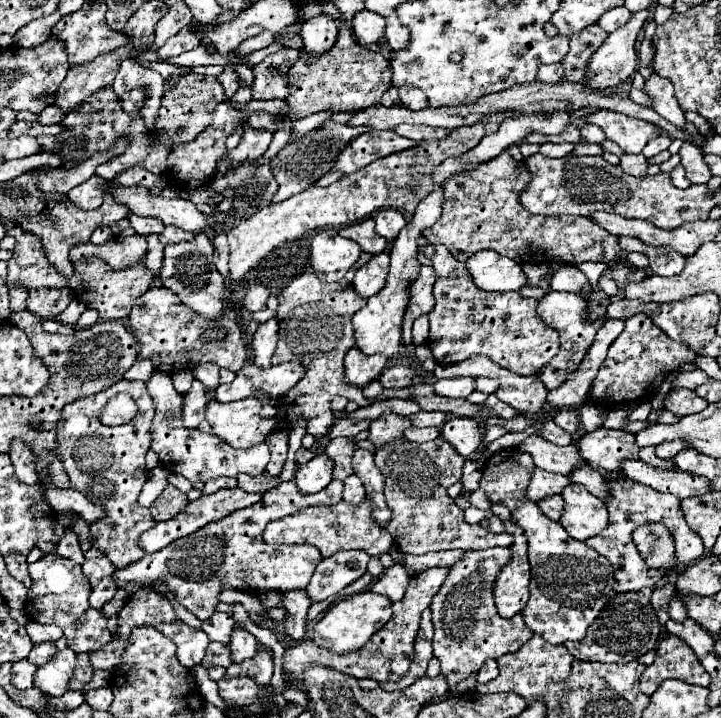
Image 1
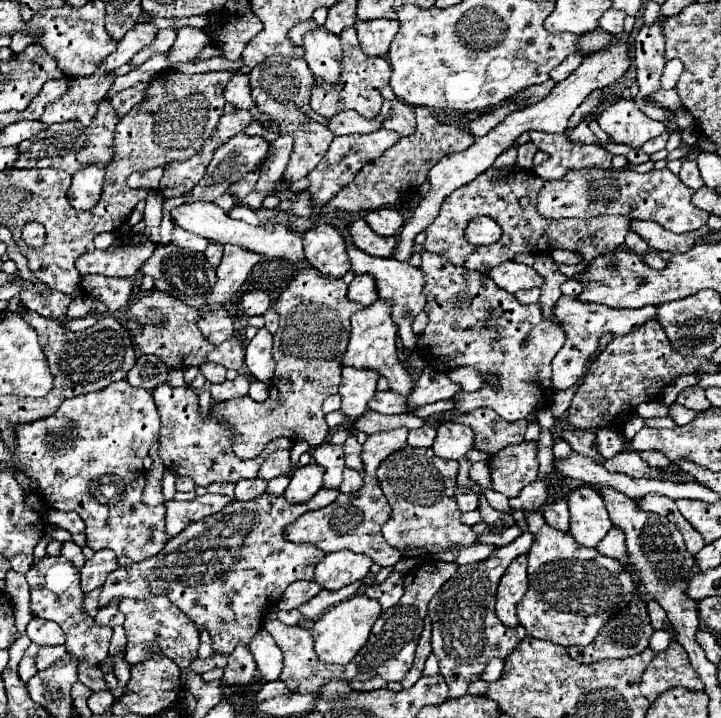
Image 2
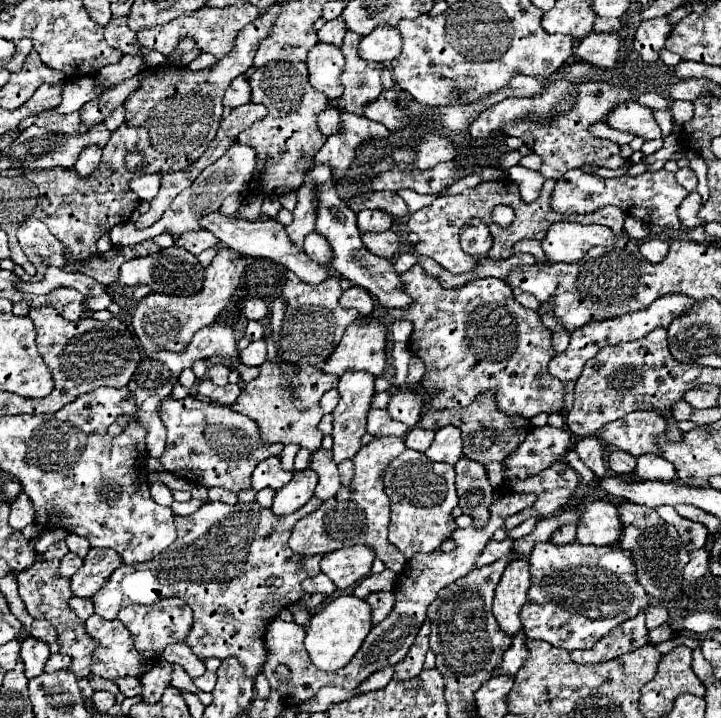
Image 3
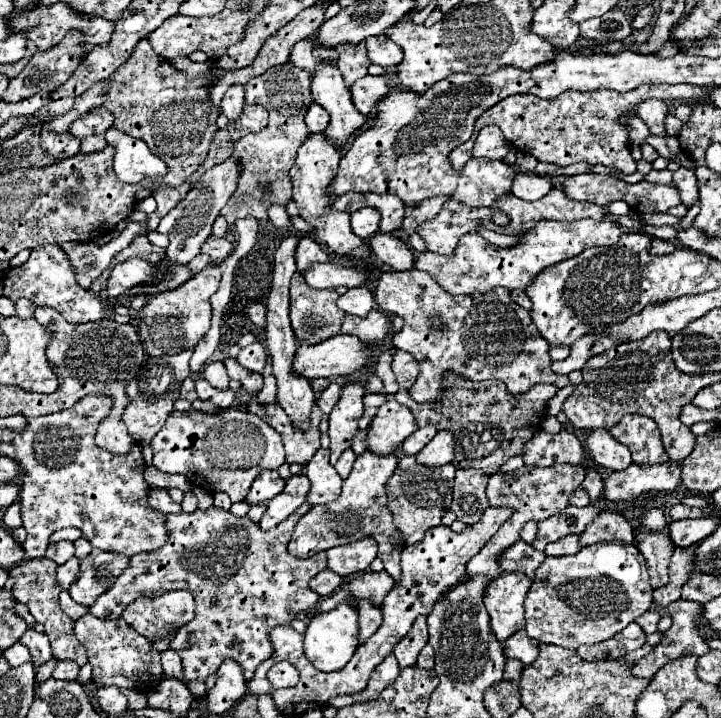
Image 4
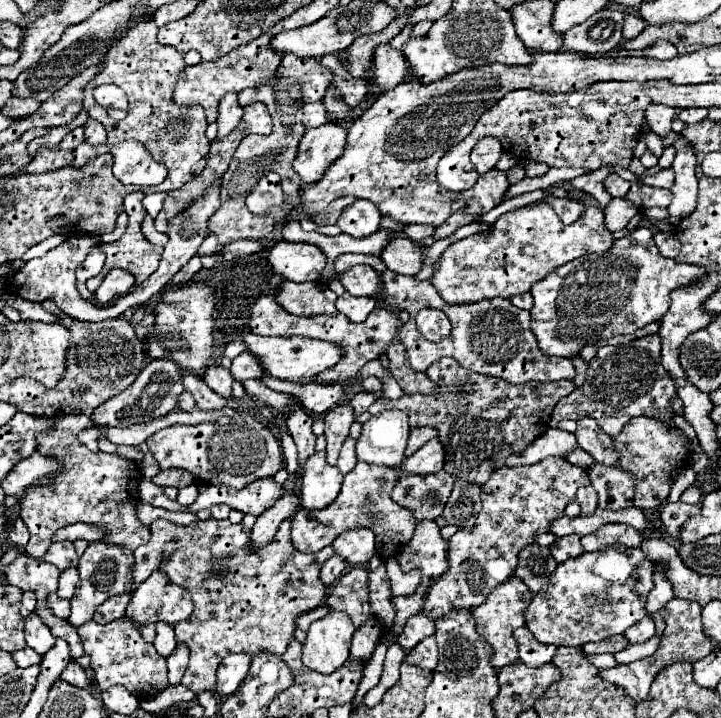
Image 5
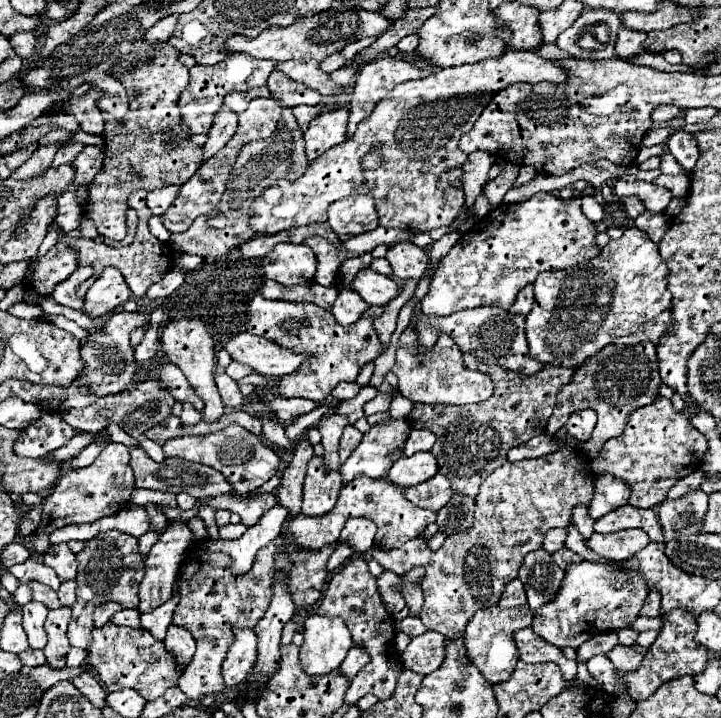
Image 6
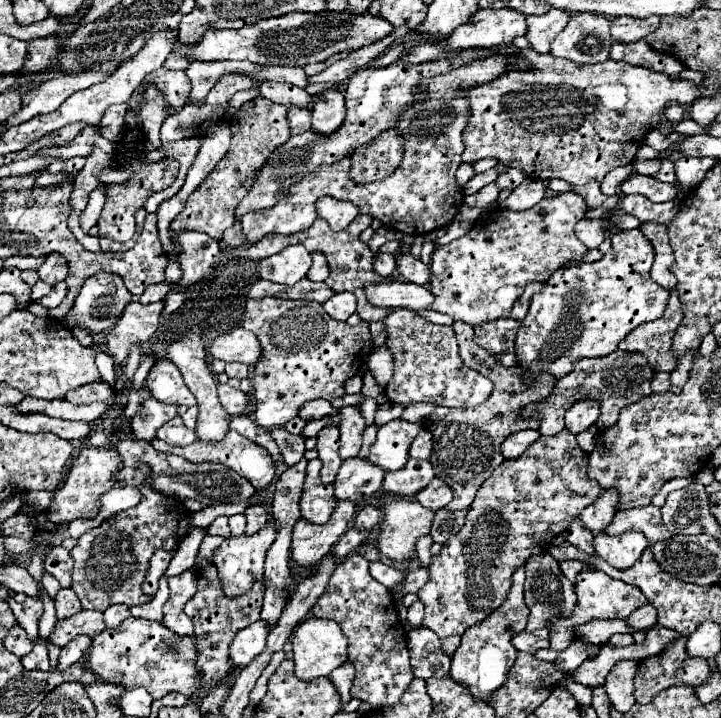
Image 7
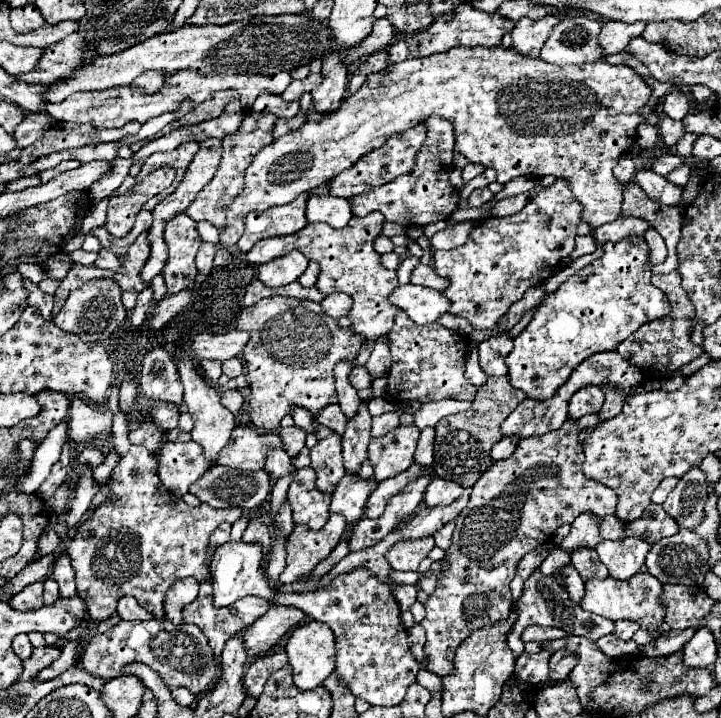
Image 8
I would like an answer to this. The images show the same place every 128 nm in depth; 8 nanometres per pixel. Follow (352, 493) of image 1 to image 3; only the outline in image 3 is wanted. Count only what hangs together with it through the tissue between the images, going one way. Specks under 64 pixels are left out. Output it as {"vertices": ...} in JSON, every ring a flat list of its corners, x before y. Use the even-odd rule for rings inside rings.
{"vertices":[[352,460,340,462,338,468,340,468,340,476,342,476,342,486,350,486,352,476,354,476,354,464,352,464]]}

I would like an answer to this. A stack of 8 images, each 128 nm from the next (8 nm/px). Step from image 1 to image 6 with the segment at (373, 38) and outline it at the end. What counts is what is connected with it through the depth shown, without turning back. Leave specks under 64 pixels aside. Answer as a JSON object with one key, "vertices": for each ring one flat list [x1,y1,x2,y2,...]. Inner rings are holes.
{"vertices":[[382,56,366,62,356,76,356,84,350,94,352,102,348,104,348,136,354,134,358,122,372,114,372,108,382,100,386,92,390,92,400,82,416,80,420,76,424,76,424,72,402,58]]}

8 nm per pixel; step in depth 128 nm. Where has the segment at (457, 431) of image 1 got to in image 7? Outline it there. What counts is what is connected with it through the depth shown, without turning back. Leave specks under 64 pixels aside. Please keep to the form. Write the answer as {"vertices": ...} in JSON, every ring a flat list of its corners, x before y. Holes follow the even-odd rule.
{"vertices":[[408,458,406,466,402,470,390,472,384,476,384,492,386,494,398,494,398,496,414,496,418,490,430,484,434,478,434,468,430,460,416,460]]}

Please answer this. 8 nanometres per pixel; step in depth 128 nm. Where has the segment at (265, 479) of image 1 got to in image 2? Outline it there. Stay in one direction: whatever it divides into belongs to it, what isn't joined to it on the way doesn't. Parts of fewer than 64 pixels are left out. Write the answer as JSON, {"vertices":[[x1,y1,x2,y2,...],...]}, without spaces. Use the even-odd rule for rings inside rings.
{"vertices":[[254,478,254,480,238,480,236,482,236,498,238,500,250,500,250,498,256,498,260,494,266,492,266,486,268,482,264,482,262,478]]}

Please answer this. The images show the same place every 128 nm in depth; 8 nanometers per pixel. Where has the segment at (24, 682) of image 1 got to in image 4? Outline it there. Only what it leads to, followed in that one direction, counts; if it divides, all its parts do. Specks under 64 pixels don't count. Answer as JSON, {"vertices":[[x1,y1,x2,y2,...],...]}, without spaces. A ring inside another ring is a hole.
{"vertices":[[28,629,24,636,20,638,20,642,30,650,32,656,32,664,38,668,42,664,46,664,52,658,52,648,50,648,50,641,47,634,40,634,34,629]]}

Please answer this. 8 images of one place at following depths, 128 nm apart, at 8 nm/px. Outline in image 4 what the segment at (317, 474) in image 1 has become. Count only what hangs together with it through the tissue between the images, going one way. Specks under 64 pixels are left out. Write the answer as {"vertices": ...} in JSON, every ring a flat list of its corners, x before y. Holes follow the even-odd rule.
{"vertices":[[296,474,296,476,288,478,284,490,268,502,268,510,260,520,260,528,270,530,276,524,280,524,282,520,286,520,300,504,306,502,308,490,310,490,310,482,304,474]]}

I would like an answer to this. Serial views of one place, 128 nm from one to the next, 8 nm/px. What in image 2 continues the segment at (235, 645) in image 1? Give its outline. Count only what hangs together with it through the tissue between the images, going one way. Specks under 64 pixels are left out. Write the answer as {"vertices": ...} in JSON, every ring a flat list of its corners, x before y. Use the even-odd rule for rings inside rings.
{"vertices":[[240,642,234,652,228,656,228,666,224,668,224,682,228,684,236,684,240,688,252,686,254,678,256,678,256,662,254,656,250,654,248,644]]}

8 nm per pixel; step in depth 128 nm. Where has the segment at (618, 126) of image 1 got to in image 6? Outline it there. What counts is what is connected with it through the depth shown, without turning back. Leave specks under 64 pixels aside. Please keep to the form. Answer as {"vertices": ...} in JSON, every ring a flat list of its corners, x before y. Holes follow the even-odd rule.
{"vertices":[[658,106,652,112,652,120,654,122,668,122,672,118,676,118,680,114,680,110,676,106]]}

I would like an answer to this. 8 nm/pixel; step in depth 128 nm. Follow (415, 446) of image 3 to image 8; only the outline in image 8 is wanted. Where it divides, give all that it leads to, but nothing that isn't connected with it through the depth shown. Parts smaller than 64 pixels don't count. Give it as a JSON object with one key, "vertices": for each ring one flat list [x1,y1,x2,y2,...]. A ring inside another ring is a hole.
{"vertices":[[424,428,414,452,414,462,422,466,432,466,434,462,434,428]]}

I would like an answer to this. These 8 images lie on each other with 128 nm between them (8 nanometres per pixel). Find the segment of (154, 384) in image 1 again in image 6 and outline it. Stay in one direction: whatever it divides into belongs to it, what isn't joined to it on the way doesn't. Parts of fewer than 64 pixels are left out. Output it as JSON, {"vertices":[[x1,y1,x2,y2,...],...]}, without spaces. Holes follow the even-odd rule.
{"vertices":[[230,424,212,434,170,438,162,444,162,450,168,458,184,458,190,462,212,466,230,482,236,494,246,494,246,492,254,492,256,488,260,488,266,480,270,480,276,474,278,464,280,464,278,454,262,438,258,438,256,434,252,434,250,430,238,424]]}

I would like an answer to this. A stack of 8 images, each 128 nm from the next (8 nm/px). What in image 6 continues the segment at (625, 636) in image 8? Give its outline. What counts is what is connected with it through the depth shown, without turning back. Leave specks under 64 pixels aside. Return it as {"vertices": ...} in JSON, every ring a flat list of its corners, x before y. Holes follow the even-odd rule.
{"vertices":[[658,590,648,592,648,598,644,602,640,616,660,616,660,592]]}

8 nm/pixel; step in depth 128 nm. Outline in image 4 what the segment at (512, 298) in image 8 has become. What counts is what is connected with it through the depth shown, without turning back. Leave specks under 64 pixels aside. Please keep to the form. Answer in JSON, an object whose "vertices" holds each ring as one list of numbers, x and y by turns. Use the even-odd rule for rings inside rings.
{"vertices":[[608,218,578,220,578,222,554,222,554,220,538,222,530,232,522,236,522,242,514,248,496,248,488,240,482,240,478,232,468,232,460,238,450,258,434,252,420,252,416,254,414,268,428,272,450,294,486,292,496,286,504,286,508,290,516,288,524,290,546,266,574,258,592,246,612,246,620,240,620,234,622,228]]}

